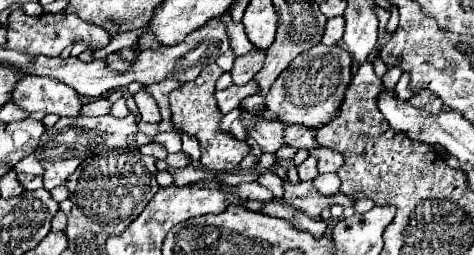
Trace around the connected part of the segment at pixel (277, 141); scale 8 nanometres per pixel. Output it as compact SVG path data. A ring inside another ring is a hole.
M247 111L241 113L241 121L247 127L247 135L251 139L255 139L265 153L277 153L285 145L285 141L283 141L283 125L279 121L259 123L257 129L255 129L253 123L251 123L251 117L253 117L253 113L247 113Z

